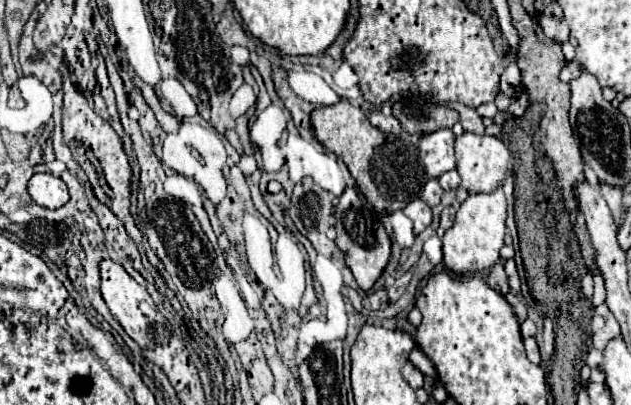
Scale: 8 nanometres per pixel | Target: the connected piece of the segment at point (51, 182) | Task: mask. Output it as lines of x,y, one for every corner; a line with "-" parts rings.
51,173
33,175
29,181
29,195
37,205
47,209
59,209
69,201
67,185

